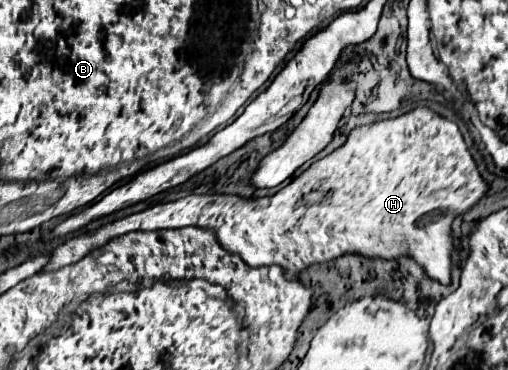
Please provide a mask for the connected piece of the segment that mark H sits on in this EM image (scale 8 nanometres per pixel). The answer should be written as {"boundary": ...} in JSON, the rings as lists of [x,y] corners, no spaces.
{"boundary":[[[416,108],[394,120],[386,120],[368,128],[354,130],[342,148],[334,150],[330,156],[322,158],[320,162],[314,162],[290,186],[286,186],[284,190],[280,190],[278,194],[270,198],[246,200],[240,196],[204,194],[204,196],[186,196],[182,200],[168,202],[168,204],[156,204],[138,214],[110,222],[98,228],[94,234],[86,234],[86,236],[82,234],[78,238],[64,242],[62,246],[54,250],[54,256],[50,258],[50,264],[46,266],[46,270],[58,270],[62,266],[74,264],[80,258],[84,258],[90,250],[104,246],[110,238],[122,236],[126,232],[202,226],[202,228],[214,230],[218,236],[218,242],[228,252],[238,254],[248,266],[278,264],[286,270],[288,278],[298,276],[304,268],[308,268],[308,264],[328,262],[346,252],[358,252],[364,256],[380,256],[388,260],[398,256],[410,256],[426,270],[430,278],[438,280],[440,284],[450,284],[450,264],[452,264],[450,262],[450,252],[452,252],[450,224],[458,214],[464,214],[466,210],[470,210],[486,194],[486,190],[488,190],[488,184],[478,174],[476,164],[466,148],[466,142],[462,134],[458,132],[458,126],[434,114],[430,108]]]}

